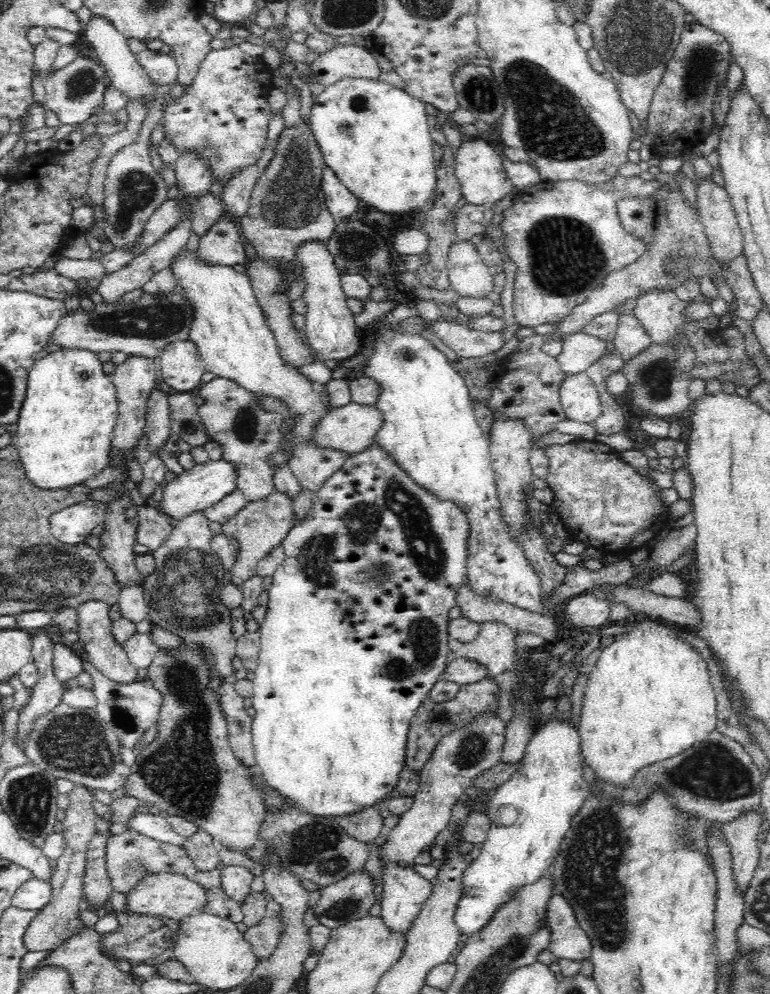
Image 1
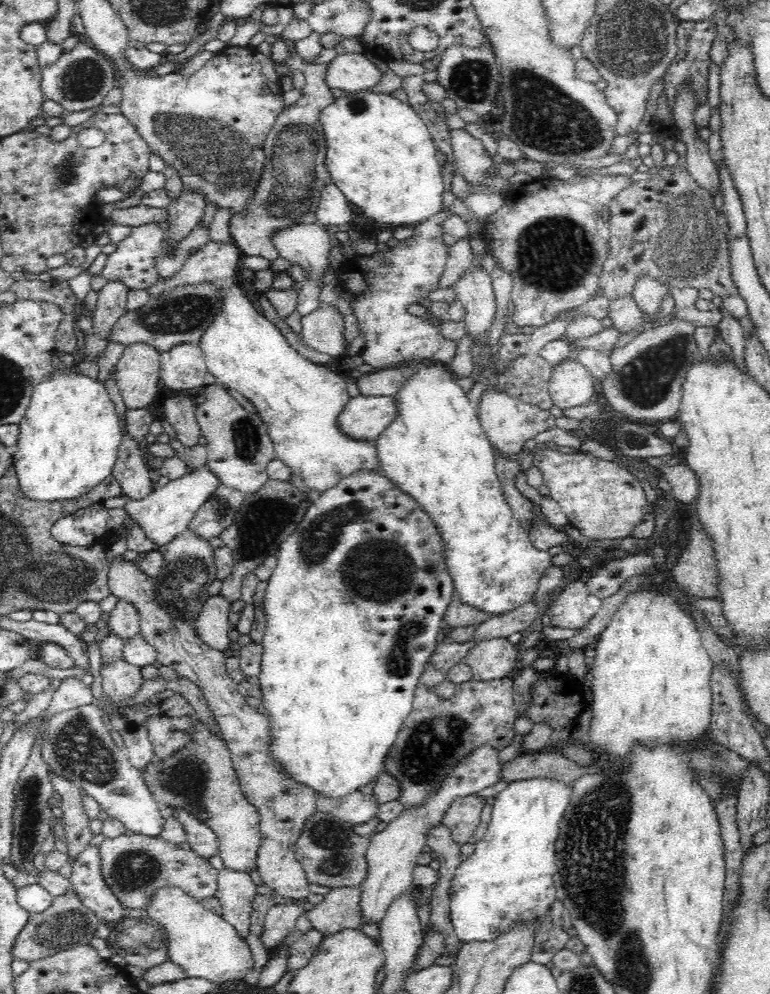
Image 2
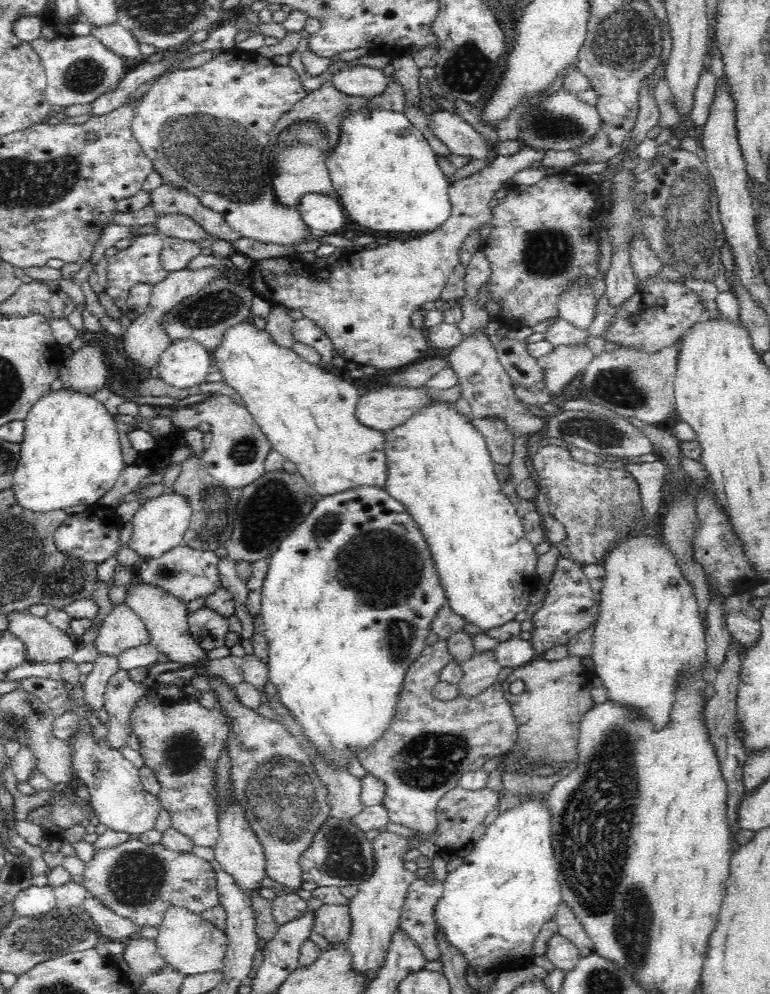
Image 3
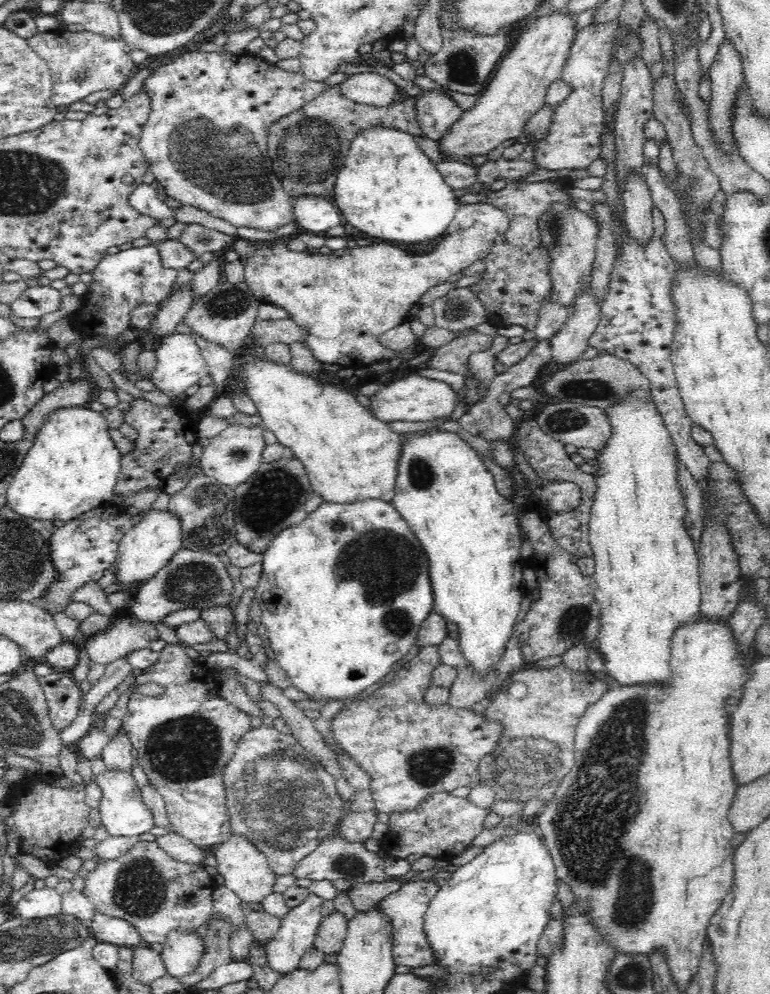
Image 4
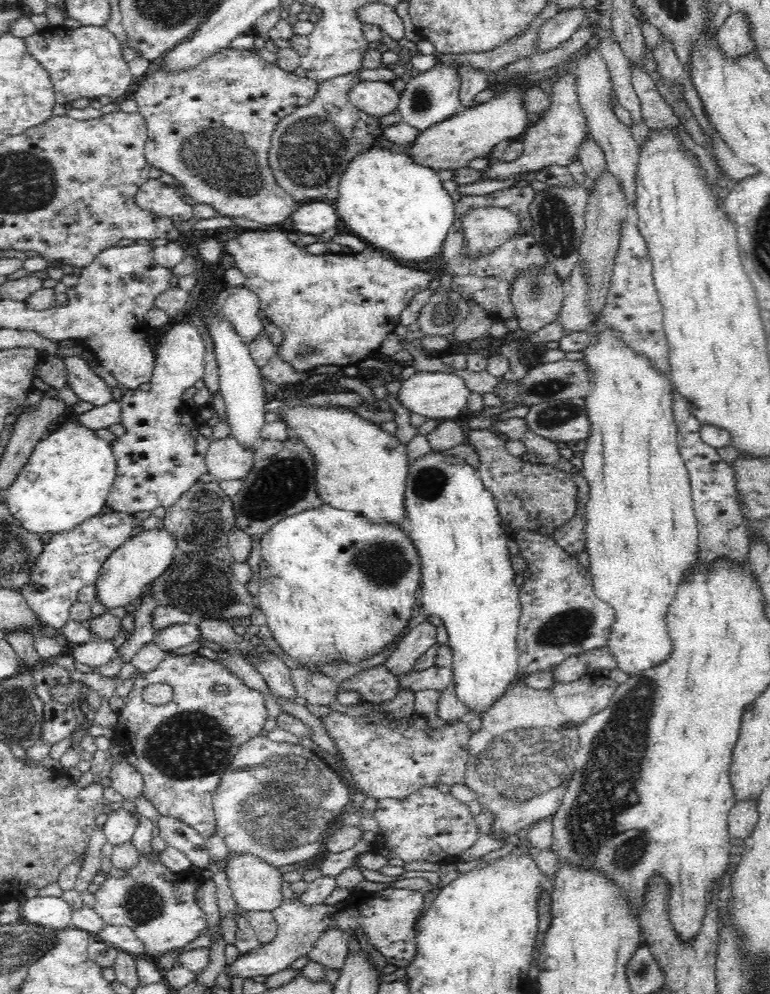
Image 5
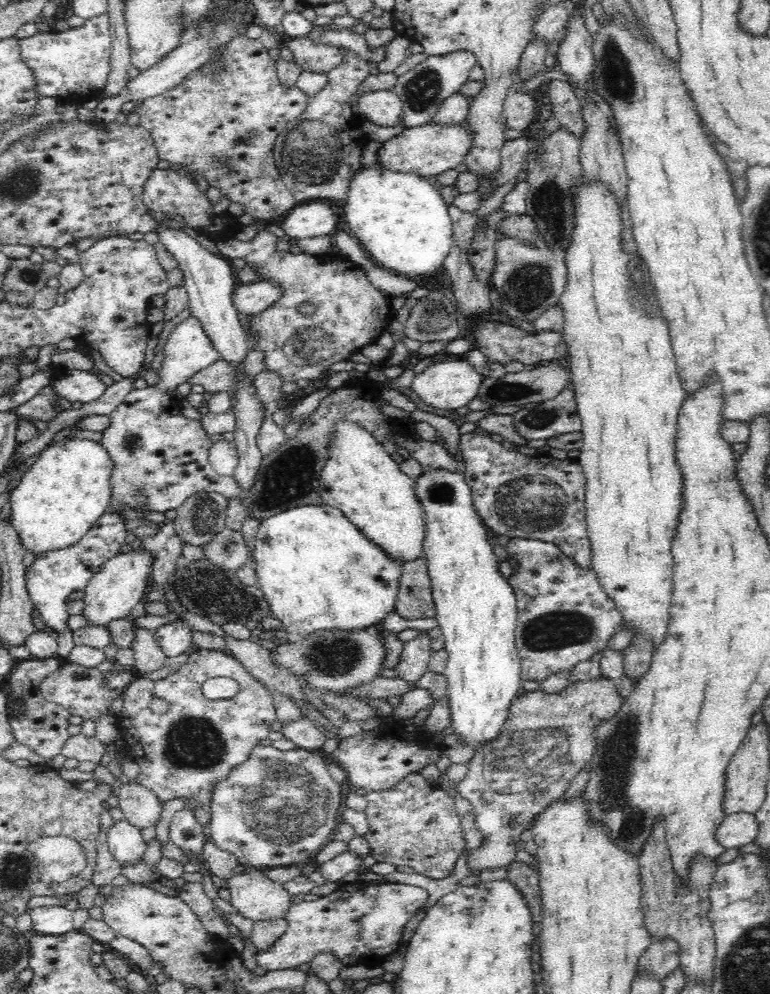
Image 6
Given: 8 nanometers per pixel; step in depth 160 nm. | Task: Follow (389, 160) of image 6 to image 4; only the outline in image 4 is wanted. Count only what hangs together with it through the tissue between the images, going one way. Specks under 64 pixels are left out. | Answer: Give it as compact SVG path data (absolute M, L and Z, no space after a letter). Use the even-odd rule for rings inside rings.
M566 6L548 9L542 18L530 22L530 26L518 38L518 44L502 59L488 90L477 98L475 105L455 120L437 140L443 158L487 155L502 142L523 133L526 122L545 104L548 87L563 75L568 55L574 43L576 14Z

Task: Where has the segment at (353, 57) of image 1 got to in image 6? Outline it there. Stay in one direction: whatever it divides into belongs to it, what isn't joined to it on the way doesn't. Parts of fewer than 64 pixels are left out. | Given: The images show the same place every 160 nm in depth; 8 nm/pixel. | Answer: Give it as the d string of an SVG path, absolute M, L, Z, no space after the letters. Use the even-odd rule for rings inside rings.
M392 90L362 93L357 101L357 108L361 119L377 126L403 125L403 104L401 98Z

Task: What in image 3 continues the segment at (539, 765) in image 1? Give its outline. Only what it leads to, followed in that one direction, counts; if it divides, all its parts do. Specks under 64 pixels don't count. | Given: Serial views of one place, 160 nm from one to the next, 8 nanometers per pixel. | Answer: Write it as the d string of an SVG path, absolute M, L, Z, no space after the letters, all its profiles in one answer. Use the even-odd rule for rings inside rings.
M528 798L522 800L520 806L499 814L474 844L470 854L463 858L463 864L447 873L443 880L442 897L435 907L436 926L443 930L450 946L465 954L468 964L493 960L506 952L518 952L519 956L523 956L523 964L535 958L536 936L548 920L555 918L557 908L563 904L551 840L550 806L546 808L544 800Z

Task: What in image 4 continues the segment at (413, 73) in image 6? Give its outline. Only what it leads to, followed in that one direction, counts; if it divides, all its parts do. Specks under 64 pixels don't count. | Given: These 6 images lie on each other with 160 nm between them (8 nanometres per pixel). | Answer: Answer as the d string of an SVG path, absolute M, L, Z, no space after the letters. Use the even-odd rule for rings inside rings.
M422 90L419 96L415 96L415 104L418 107L416 120L422 134L436 142L463 113L462 108L450 97L450 94L438 90Z

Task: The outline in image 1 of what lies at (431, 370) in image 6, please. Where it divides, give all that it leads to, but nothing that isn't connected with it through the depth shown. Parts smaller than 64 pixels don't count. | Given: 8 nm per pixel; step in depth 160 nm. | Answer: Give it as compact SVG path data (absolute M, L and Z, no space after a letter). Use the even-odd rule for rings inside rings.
M354 401L346 406L333 407L314 425L311 442L321 450L336 450L354 455L368 448L375 440L382 424L381 412L373 405L362 405Z

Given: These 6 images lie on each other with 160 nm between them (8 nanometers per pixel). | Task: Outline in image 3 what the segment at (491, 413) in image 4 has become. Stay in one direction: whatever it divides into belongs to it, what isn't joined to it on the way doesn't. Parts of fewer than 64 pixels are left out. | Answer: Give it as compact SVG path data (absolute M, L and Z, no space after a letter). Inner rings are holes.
M476 418L472 420L472 425L486 440L496 464L509 465L514 460L519 437L510 431L503 418Z

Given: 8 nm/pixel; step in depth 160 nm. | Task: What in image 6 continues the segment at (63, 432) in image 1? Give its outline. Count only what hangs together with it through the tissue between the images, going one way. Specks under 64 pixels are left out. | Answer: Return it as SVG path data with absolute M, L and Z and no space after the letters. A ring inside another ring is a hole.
M66 437L37 454L38 459L22 475L9 496L10 523L25 551L32 554L72 546L96 524L96 520L111 511L110 479L115 467L103 445L88 439Z

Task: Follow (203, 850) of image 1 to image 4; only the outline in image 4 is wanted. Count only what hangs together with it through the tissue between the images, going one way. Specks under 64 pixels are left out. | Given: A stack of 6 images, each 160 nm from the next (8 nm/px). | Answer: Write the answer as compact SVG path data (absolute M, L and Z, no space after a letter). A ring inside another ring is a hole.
M166 645L160 652L158 660L145 668L144 672L138 675L134 680L135 686L140 686L140 684L146 684L149 682L155 683L161 688L165 688L165 693L162 695L161 692L157 696L142 696L138 691L134 691L127 702L127 712L123 717L121 728L128 735L130 742L133 744L133 747L138 751L138 756L136 757L137 764L142 768L146 776L148 777L148 783L152 788L158 791L158 794L162 796L165 803L165 810L169 816L169 823L173 832L179 836L184 836L188 838L195 846L208 848L212 847L215 844L219 844L220 841L220 830L222 830L222 825L228 822L227 818L227 809L225 806L225 785L223 780L224 770L228 765L228 761L233 758L233 753L236 750L236 746L240 738L245 734L245 732L251 728L250 726L250 715L247 712L240 710L240 708L232 705L228 700L221 698L218 695L219 689L219 679L214 676L215 669L208 668L206 665L200 665L199 661L194 662L194 656L187 648L182 645Z

